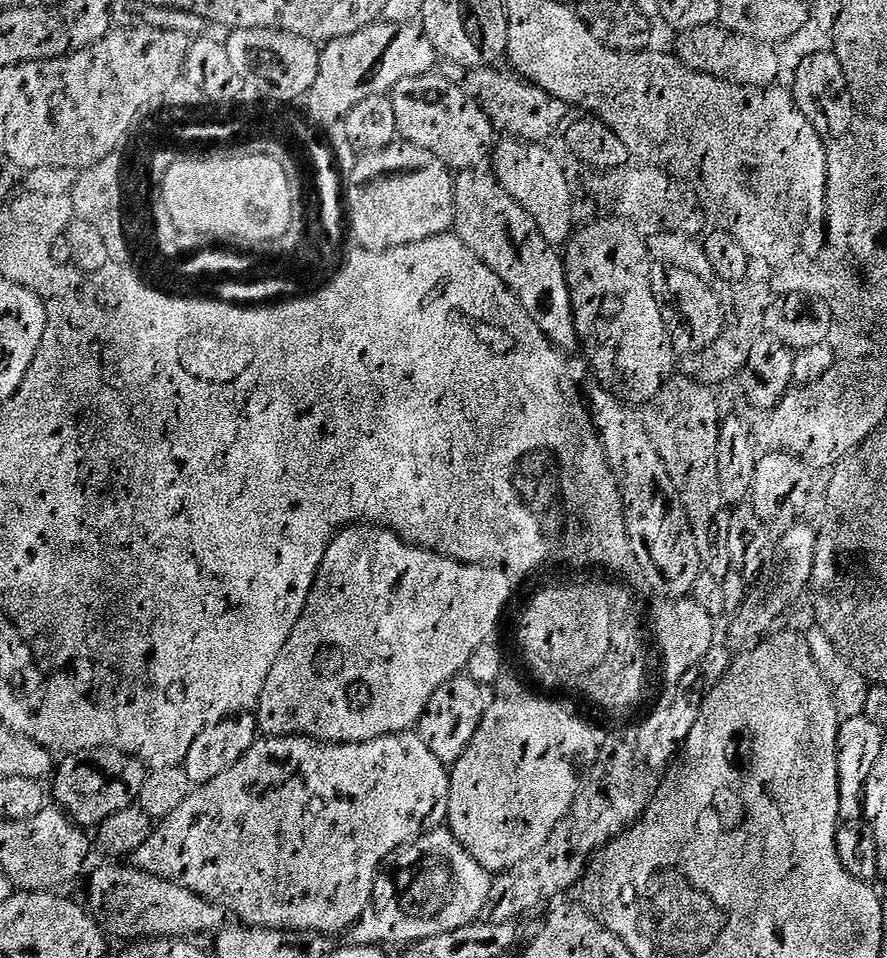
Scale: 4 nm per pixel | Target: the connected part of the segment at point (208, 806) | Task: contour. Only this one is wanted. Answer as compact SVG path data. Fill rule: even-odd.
M400 734L383 736L361 744L329 744L305 736L269 736L257 739L235 766L218 774L218 778L214 778L209 784L199 785L192 793L189 791L184 800L171 809L173 812L161 824L159 821L153 827L148 841L134 854L135 867L190 890L195 896L202 897L225 913L233 912L240 919L237 921L244 926L278 928L281 932L305 934L347 933L352 925L360 921L372 903L378 879L376 867L391 852L399 853L412 841L419 840L425 831L424 823L431 818L432 811L436 808L436 776L412 753L411 746L404 739Z

